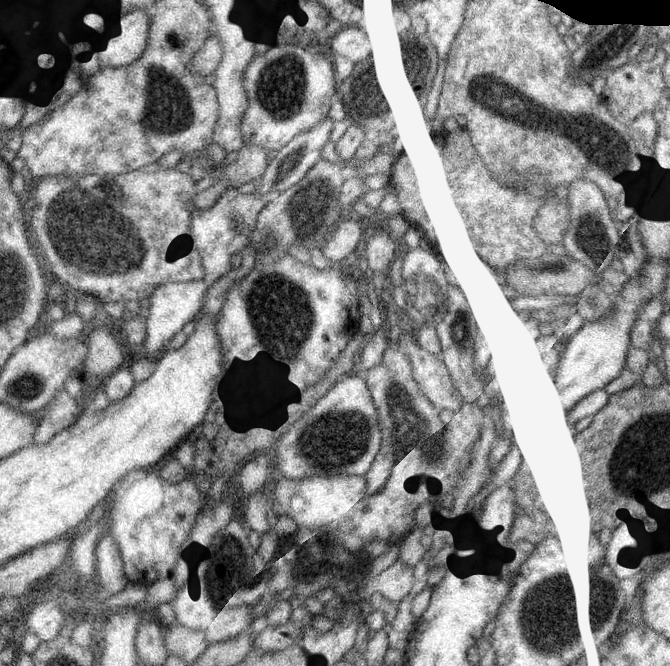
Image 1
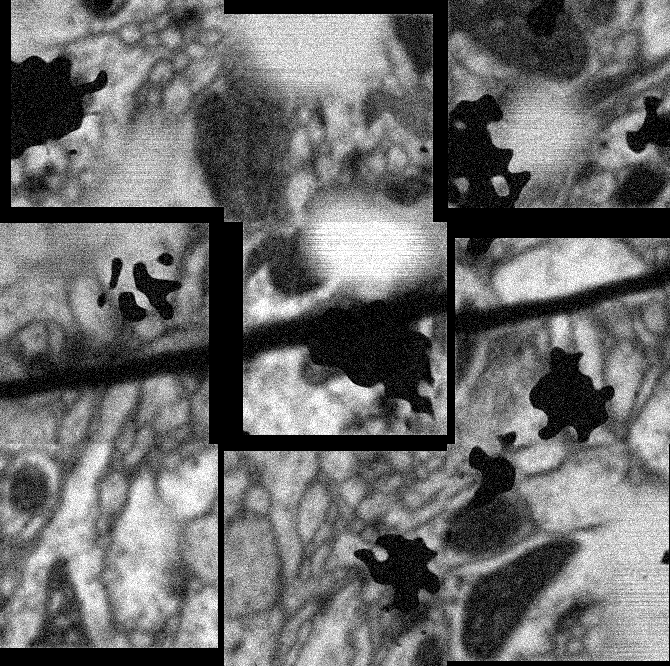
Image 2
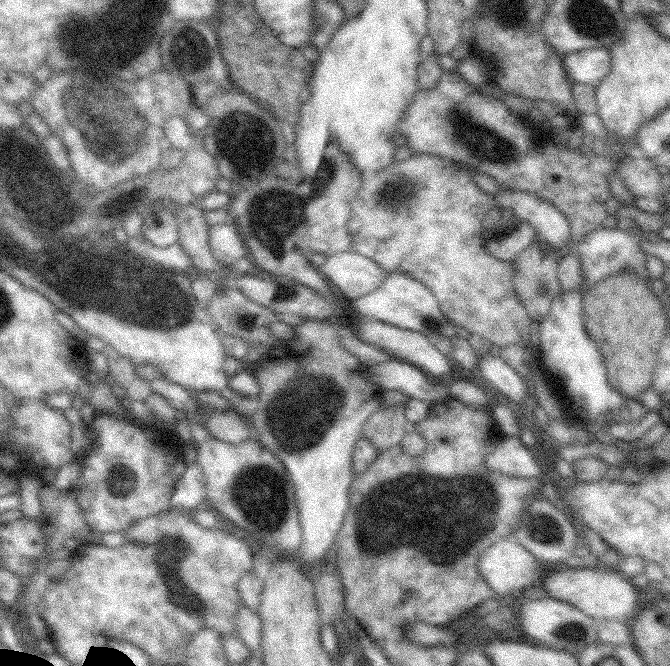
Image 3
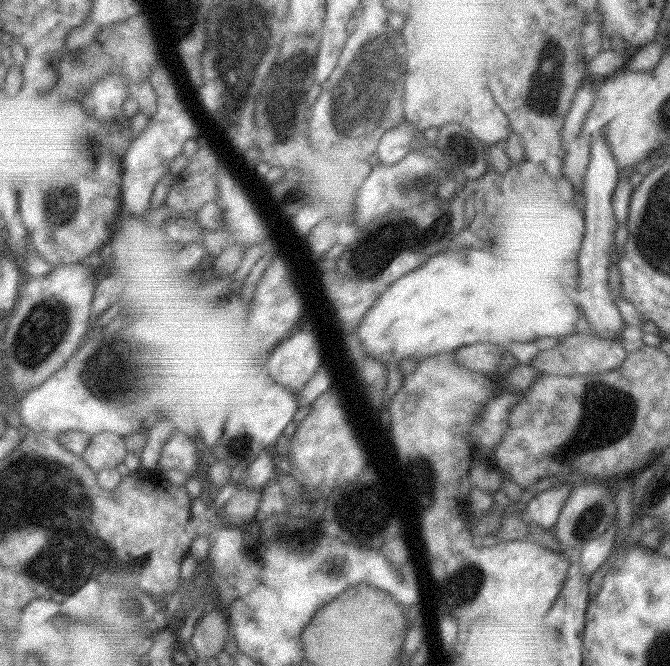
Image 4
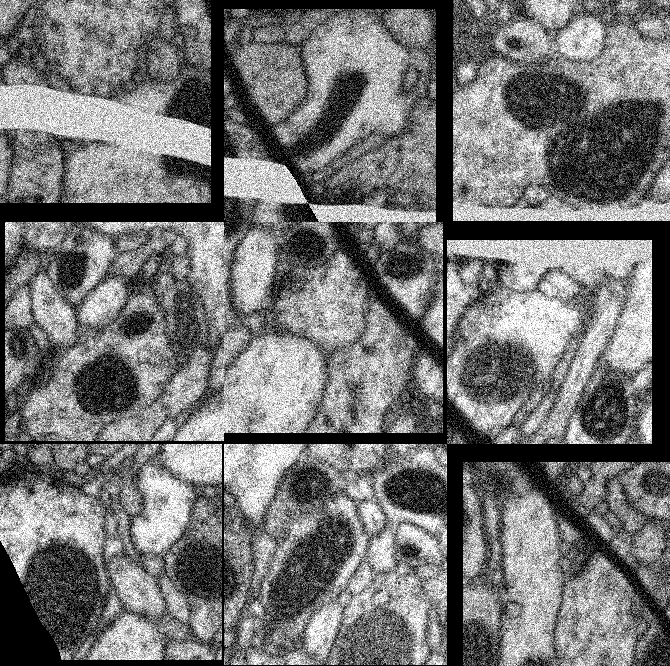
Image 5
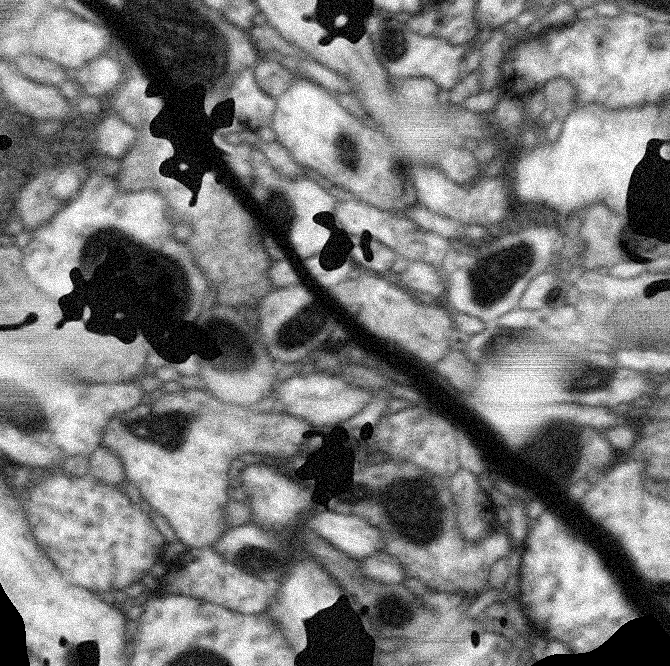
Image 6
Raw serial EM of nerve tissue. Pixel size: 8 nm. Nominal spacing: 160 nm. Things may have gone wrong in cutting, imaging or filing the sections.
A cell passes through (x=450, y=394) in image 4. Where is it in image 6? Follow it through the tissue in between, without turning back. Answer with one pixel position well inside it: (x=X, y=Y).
(x=173, y=457)

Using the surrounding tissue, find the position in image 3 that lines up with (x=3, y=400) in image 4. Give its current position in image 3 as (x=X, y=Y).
(x=298, y=534)

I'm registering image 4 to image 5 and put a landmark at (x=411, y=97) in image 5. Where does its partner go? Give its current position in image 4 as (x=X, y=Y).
(x=222, y=575)

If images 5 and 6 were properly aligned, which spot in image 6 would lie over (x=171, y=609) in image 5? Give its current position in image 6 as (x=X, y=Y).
(x=590, y=486)

